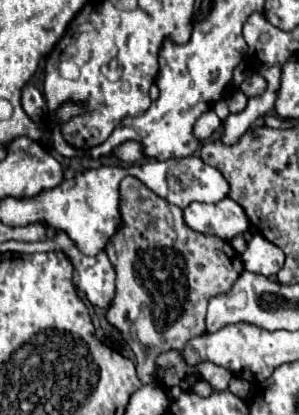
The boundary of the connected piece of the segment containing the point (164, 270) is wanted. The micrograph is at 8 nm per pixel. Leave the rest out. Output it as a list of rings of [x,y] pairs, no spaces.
[[[128,176],[120,182],[120,228],[106,244],[106,254],[116,270],[116,296],[108,308],[106,320],[120,332],[122,340],[136,354],[136,370],[142,384],[152,384],[154,360],[172,348],[184,348],[192,338],[204,334],[204,312],[212,296],[220,296],[232,288],[244,270],[240,254],[226,240],[212,240],[192,232],[182,218],[182,210],[156,196],[140,180]]]

